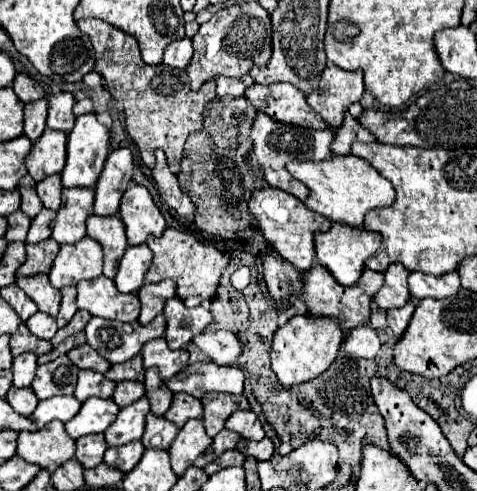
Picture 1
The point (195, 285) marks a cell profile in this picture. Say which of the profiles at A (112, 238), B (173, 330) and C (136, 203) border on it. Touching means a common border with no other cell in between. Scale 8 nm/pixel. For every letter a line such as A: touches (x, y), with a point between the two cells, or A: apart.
A: apart
B: touches (185, 304)
C: touches (155, 236)

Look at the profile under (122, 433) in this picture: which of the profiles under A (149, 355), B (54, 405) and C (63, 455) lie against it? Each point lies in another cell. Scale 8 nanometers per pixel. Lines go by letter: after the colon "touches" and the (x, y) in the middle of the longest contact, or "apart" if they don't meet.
A: apart
B: apart
C: apart

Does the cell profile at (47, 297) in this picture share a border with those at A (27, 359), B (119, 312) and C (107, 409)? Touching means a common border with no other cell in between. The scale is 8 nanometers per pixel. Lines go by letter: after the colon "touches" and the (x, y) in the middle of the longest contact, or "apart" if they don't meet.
A: apart
B: apart
C: apart

